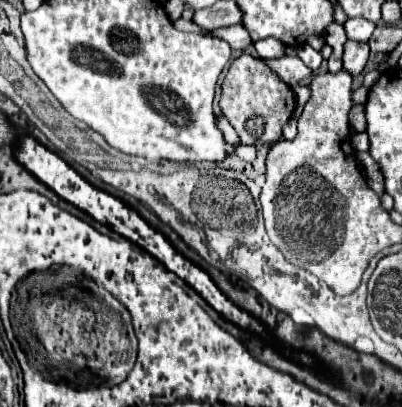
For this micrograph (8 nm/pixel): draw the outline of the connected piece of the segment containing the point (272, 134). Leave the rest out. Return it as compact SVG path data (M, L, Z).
M250 54L238 56L222 80L222 114L236 128L242 144L274 144L282 140L282 128L294 114L296 98L292 88L278 80L268 64Z

